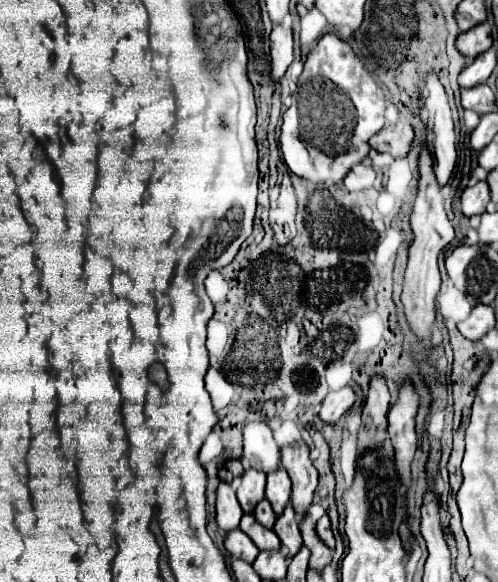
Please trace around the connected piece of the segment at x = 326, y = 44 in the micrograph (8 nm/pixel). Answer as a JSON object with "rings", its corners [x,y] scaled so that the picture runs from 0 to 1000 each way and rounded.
{"rings":[[[655,57],[639,67],[635,81],[618,91],[610,108],[610,122],[598,136],[598,170],[566,201],[566,232],[562,232],[562,256],[570,280],[578,290],[627,314],[683,314],[695,297],[719,284],[743,259],[743,235],[755,232],[771,215],[771,191],[775,191],[775,160],[771,153],[747,136],[743,122],[715,95],[715,88],[679,60]]]}

